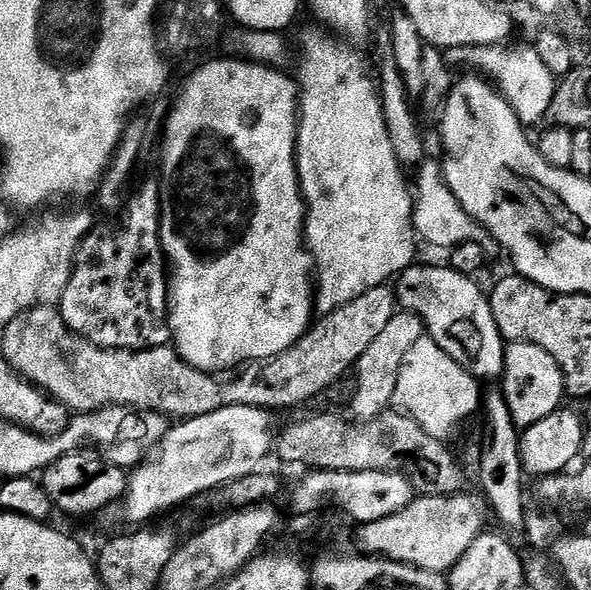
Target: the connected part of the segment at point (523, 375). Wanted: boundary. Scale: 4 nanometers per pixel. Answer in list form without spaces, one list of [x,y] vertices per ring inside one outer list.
[[[509,342],[504,347],[504,372],[502,375],[502,393],[509,405],[513,424],[518,428],[527,428],[538,424],[538,420],[546,420],[555,410],[561,409],[565,401],[566,391],[562,368],[546,352],[546,348],[538,348],[538,344],[529,342]]]

